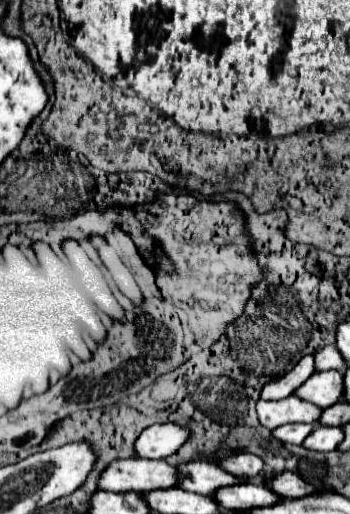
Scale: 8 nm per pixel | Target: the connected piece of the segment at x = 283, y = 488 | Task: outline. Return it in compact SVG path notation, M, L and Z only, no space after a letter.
M290 471L274 473L270 479L266 479L264 487L268 487L280 497L302 497L302 493L310 493L310 489L316 489L312 485L306 485L296 473Z

